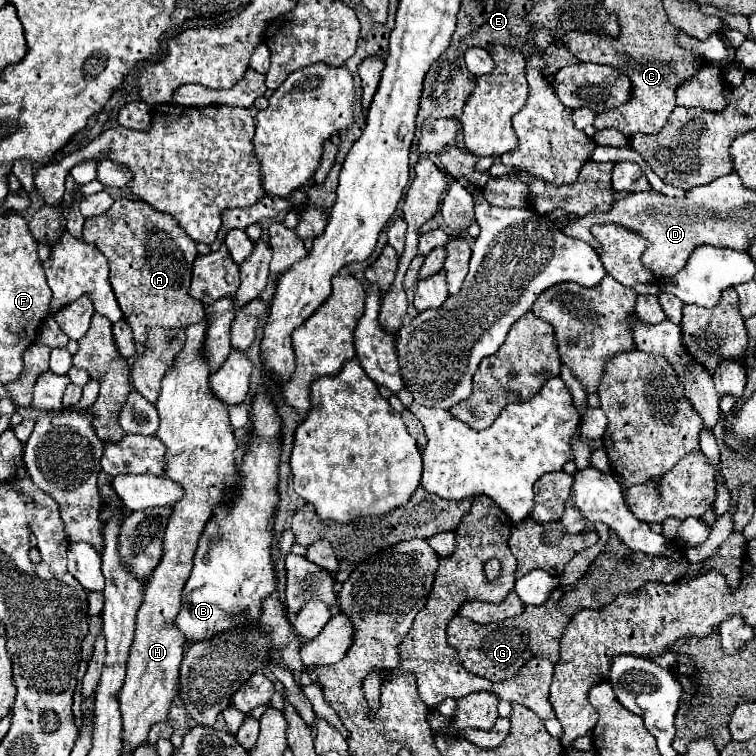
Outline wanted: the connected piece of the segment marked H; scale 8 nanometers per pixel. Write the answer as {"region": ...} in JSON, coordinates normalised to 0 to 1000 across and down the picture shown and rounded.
{"region":[[[274,421],[263,429],[245,434],[245,458],[231,474],[226,489],[213,505],[213,524],[205,532],[213,561],[205,577],[218,587],[218,630],[237,638],[245,656],[229,669],[224,693],[216,709],[216,738],[197,765],[189,799],[181,810],[179,847],[173,854],[165,905],[157,915],[157,931],[163,944],[163,979],[171,984],[163,995],[173,995],[194,981],[194,968],[202,958],[221,952],[221,942],[234,910],[237,876],[242,870],[245,847],[242,839],[229,828],[231,815],[239,804],[239,780],[253,759],[255,735],[261,728],[263,709],[282,680],[282,669],[295,664],[300,648],[311,638],[311,606],[313,579],[303,558],[300,540],[279,526],[276,511],[276,481],[271,474],[271,444]]]}

